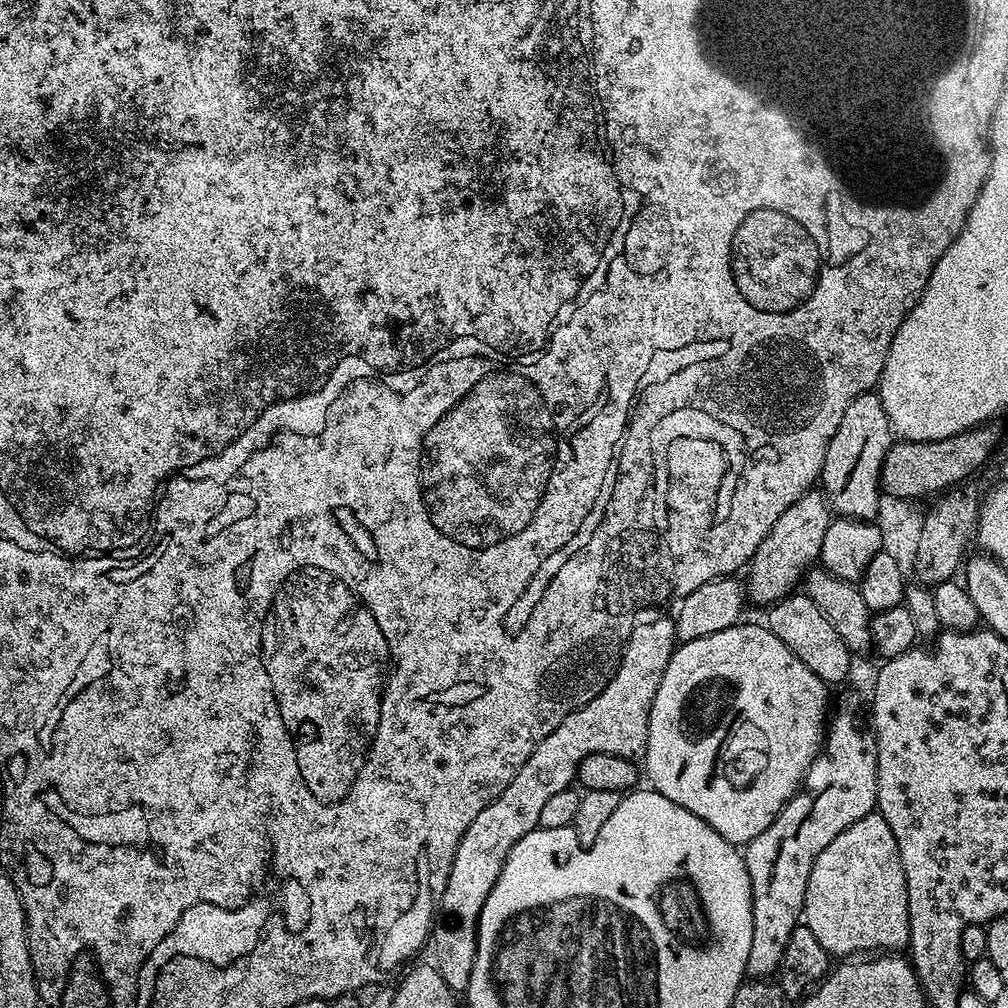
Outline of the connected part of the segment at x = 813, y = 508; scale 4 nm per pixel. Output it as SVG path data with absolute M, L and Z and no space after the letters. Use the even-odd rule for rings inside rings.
M809 490L774 522L774 526L766 534L764 541L756 547L750 561L752 577L746 580L746 596L749 601L763 606L771 606L784 596L793 595L792 588L801 583L802 577L813 562L819 561L822 550L822 538L826 538L826 530L830 523L828 499L823 491Z

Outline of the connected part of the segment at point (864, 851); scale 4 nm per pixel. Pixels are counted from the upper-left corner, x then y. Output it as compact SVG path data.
M873 810L866 814L866 818L854 822L854 826L838 834L838 838L834 838L834 842L830 842L830 846L818 854L818 862L814 862L814 870L810 870L810 882L806 886L802 923L814 933L814 938L818 938L818 943L832 958L852 958L857 954L896 954L907 949L910 918L906 874L902 870L898 842L894 842L894 830L886 826L886 818L882 818L879 810Z

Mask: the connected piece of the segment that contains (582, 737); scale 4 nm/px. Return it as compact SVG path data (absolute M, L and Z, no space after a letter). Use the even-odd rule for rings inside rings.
M671 615L660 616L657 620L647 620L637 623L636 629L630 634L630 638L624 644L624 655L620 657L620 665L616 667L616 672L610 678L608 685L590 702L586 702L586 706L568 715L550 735L542 738L542 742L538 742L530 758L522 762L518 774L514 774L510 786L506 786L506 790L502 790L502 794L498 794L498 798L494 798L494 802L490 802L490 806L486 806L486 810L482 810L482 814L478 814L478 818L470 822L466 834L462 834L454 854L452 869L438 896L438 911L430 933L430 948L436 951L434 967L451 992L464 994L468 991L470 970L474 966L476 957L476 927L480 921L482 906L490 890L494 890L494 882L498 882L498 874L502 874L502 866L510 850L521 838L533 832L539 825L543 804L553 794L558 794L558 790L573 787L582 758L590 754L614 754L626 756L629 760L635 761L643 757L648 737L650 706L654 702L654 694L658 694L662 674L670 662L672 653L678 647L676 621Z

